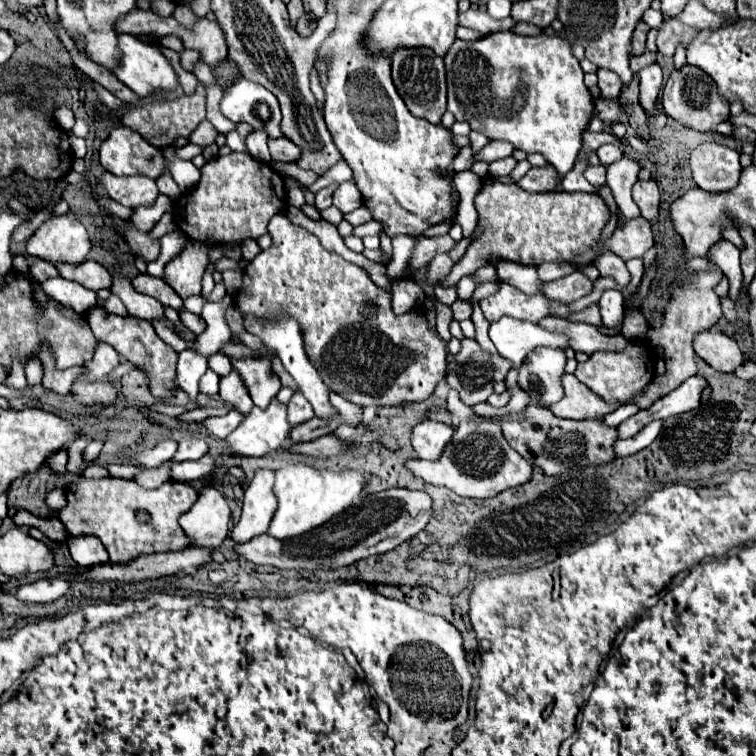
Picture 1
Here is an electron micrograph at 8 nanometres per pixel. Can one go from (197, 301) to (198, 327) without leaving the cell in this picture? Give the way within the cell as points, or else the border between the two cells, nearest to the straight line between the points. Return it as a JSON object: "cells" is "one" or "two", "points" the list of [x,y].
{"cells":"two","points":[[185,310],[188,310],[189,312],[191,312],[191,314],[201,316]]}

